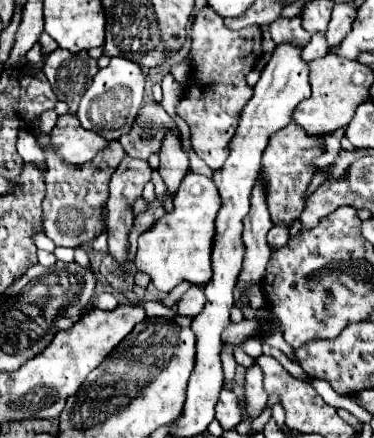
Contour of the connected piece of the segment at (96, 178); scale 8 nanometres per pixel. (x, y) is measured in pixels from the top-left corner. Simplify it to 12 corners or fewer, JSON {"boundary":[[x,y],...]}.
{"boundary":[[111,141],[85,165],[47,147],[43,231],[81,247],[105,231],[109,179],[125,157]]}

